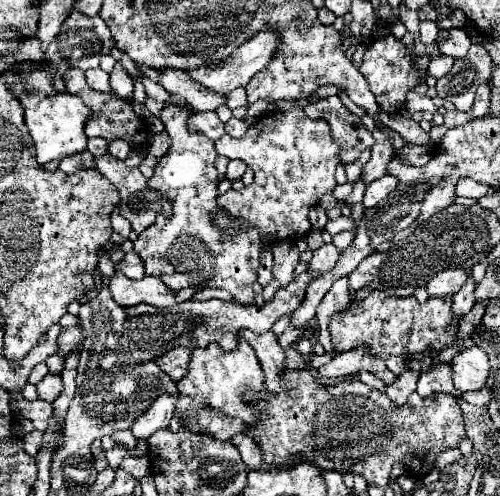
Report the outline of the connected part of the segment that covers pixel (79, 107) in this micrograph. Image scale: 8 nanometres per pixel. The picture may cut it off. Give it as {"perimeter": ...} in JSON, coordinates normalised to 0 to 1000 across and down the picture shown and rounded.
{"perimeter":[[[44,190],[40,210],[48,218],[52,254],[68,278],[68,294],[76,306],[76,327],[92,331],[104,323],[124,323],[132,315],[148,315],[172,302],[172,270],[168,254],[184,234],[184,222],[164,206],[160,194],[144,190]]]}

